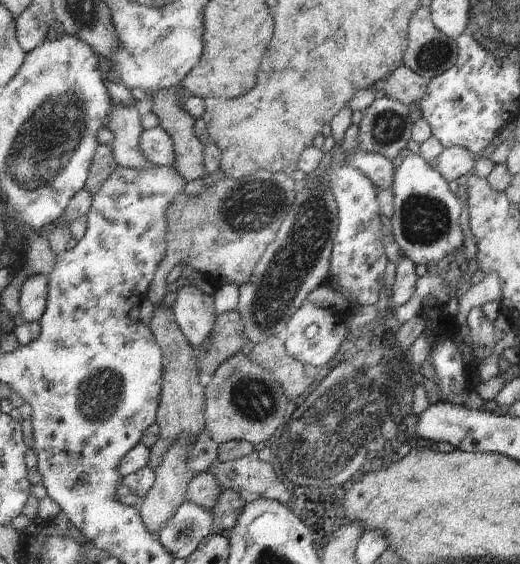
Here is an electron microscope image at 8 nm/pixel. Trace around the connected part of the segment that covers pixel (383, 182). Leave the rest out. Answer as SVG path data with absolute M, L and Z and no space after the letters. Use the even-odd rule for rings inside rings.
M351 124L345 131L341 144L346 152L346 161L361 170L378 189L390 190L394 186L396 167L381 154L366 154L360 150L360 128Z

